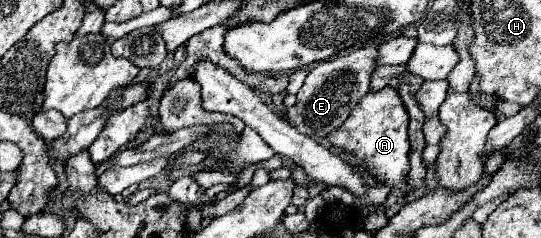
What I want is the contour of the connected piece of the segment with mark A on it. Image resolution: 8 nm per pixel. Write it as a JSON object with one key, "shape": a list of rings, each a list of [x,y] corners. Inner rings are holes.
{"shape":[[[383,88],[375,94],[365,94],[365,98],[361,98],[361,102],[357,104],[357,110],[353,110],[353,114],[349,116],[349,122],[345,122],[345,126],[341,126],[341,130],[333,130],[333,134],[327,136],[327,140],[333,148],[339,148],[339,150],[359,158],[359,162],[369,170],[369,174],[375,176],[379,182],[383,182],[389,188],[387,202],[383,202],[387,218],[395,216],[401,210],[401,206],[405,204],[405,198],[409,194],[407,126],[409,126],[409,116],[401,102],[401,96],[395,92],[395,88]]]}

